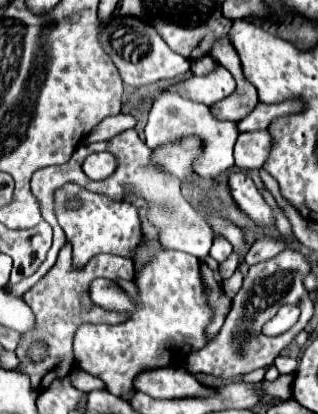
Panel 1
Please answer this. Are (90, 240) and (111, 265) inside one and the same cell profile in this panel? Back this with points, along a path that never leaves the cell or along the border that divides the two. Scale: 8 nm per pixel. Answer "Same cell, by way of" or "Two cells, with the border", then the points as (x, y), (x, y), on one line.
Two cells, with the border (67, 241), (71, 241), (73, 246), (72, 266), (75, 269), (85, 268), (94, 256), (100, 254), (113, 254), (114, 256), (133, 260)

